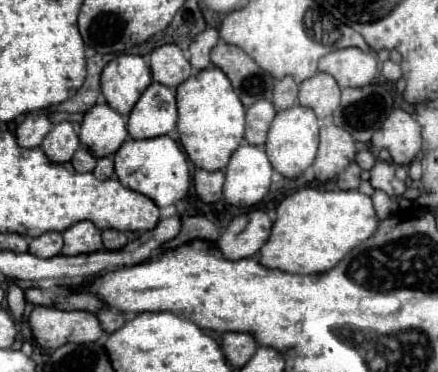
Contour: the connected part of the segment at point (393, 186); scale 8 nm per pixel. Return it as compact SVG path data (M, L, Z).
M378 160L378 162L374 164L374 168L370 170L370 174L372 174L372 176L370 176L370 184L372 184L376 190L382 190L382 192L386 192L386 194L392 196L392 198L404 194L406 184L394 176L394 166L392 166L390 162Z

